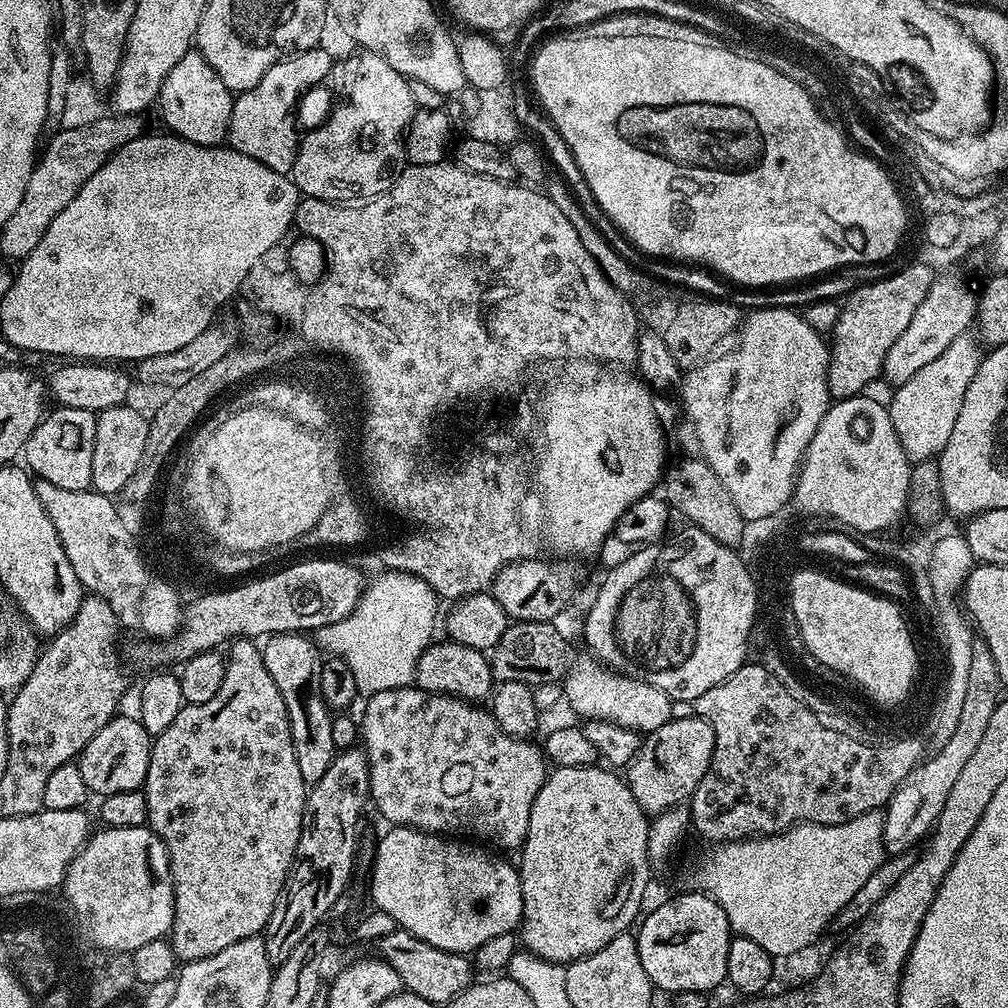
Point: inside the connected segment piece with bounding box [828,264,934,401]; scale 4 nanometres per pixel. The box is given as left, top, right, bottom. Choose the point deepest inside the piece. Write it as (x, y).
(870, 319)

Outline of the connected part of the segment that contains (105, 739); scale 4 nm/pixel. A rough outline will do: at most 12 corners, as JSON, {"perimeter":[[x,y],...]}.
{"perimeter":[[113,716],[78,757],[103,798],[143,789],[153,737]]}

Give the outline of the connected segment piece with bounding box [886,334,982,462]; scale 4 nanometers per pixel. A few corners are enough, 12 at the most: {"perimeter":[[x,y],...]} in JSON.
{"perimeter":[[954,338],[886,407],[909,461],[939,457],[982,359]]}

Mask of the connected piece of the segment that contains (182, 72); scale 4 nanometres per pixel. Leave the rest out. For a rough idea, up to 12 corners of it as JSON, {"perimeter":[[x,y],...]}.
{"perimeter":[[200,52],[166,74],[158,109],[169,133],[227,141],[233,92]]}

